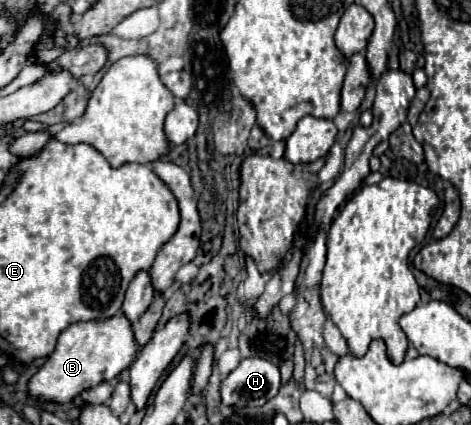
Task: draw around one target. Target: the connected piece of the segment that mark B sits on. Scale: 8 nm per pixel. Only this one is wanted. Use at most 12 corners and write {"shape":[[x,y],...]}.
{"shape":[[122,312],[76,322],[30,378],[32,398],[70,402],[116,378],[138,344]]}

